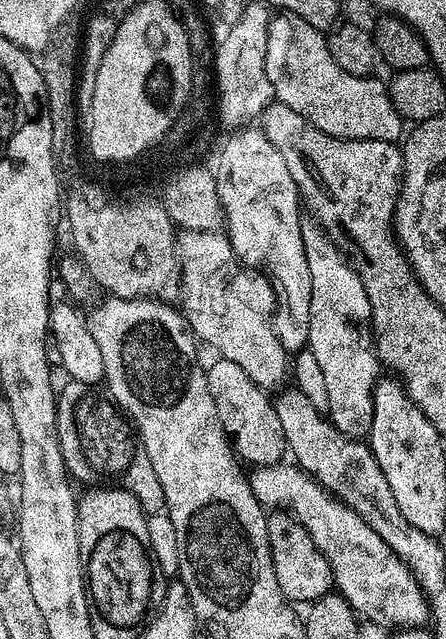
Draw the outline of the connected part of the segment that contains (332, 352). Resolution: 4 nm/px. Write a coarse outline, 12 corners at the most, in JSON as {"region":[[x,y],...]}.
{"region":[[303,222],[308,350],[330,422],[372,429],[380,360],[353,262]]}

